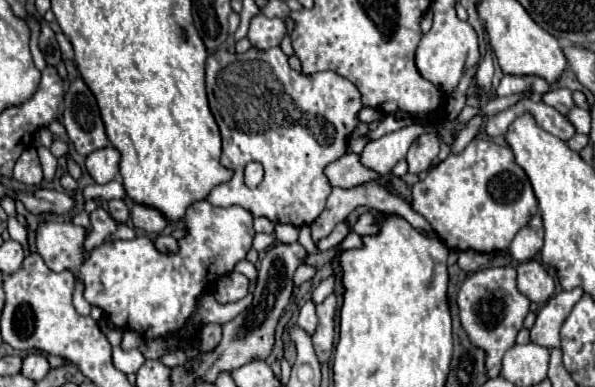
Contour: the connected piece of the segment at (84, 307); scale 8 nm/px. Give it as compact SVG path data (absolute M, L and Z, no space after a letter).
M81 284L75 288L73 304L75 304L75 310L77 310L81 316L89 316L89 314L91 314L91 304L83 298L83 286L81 286Z

